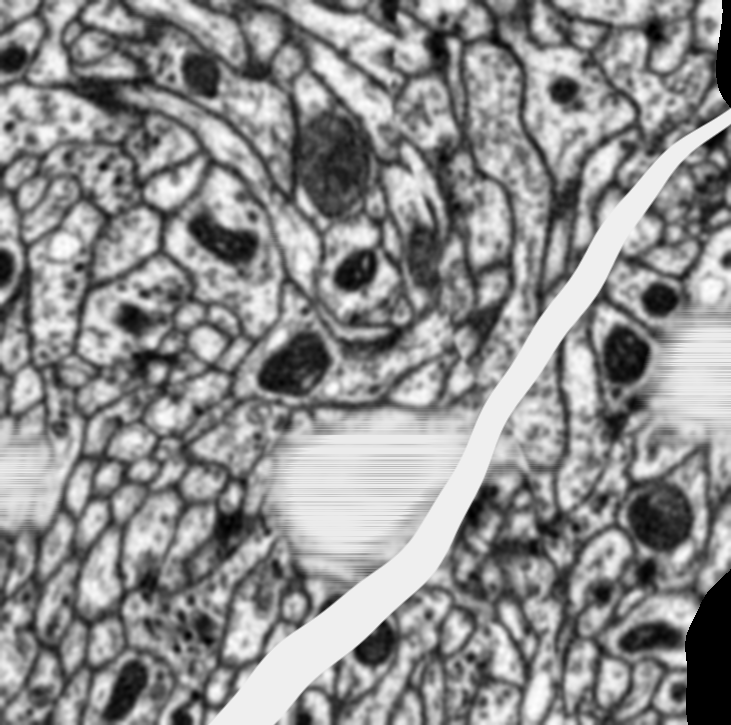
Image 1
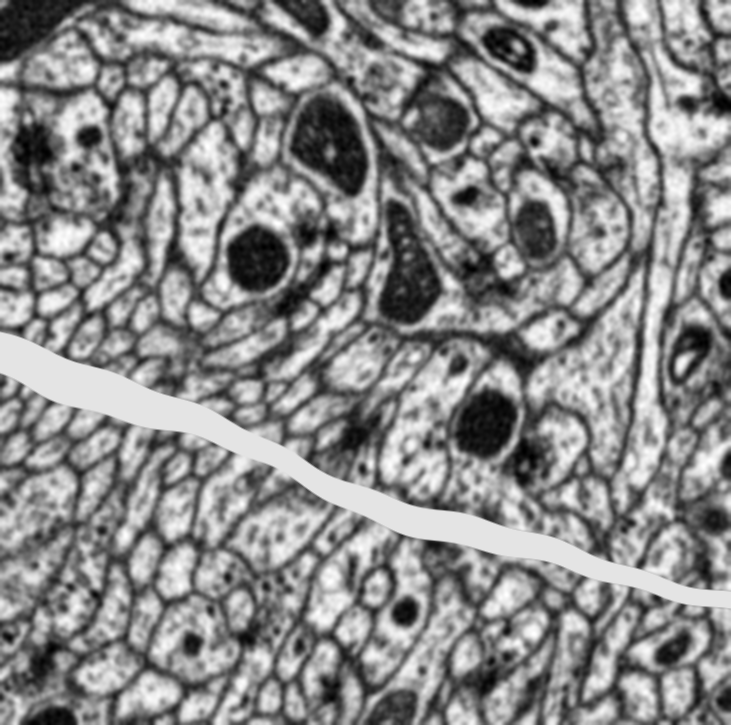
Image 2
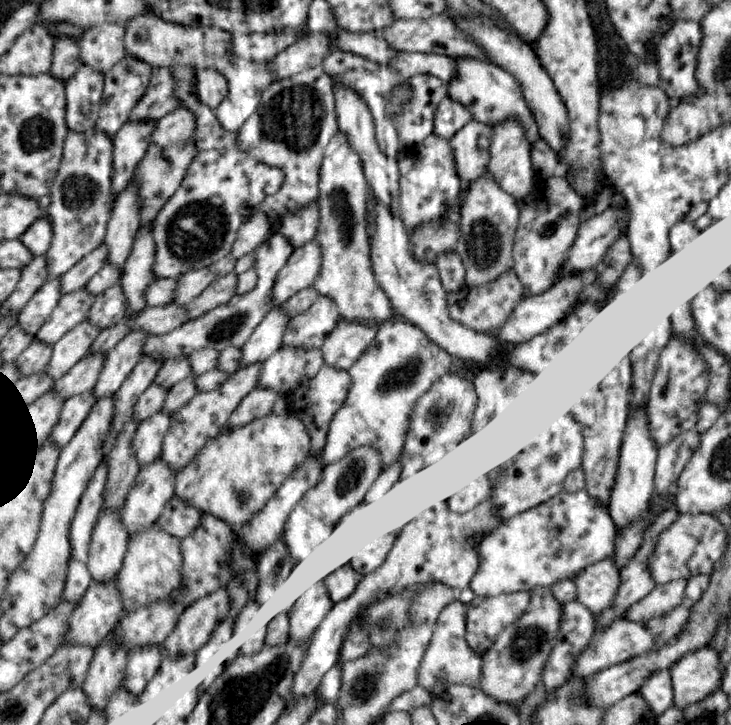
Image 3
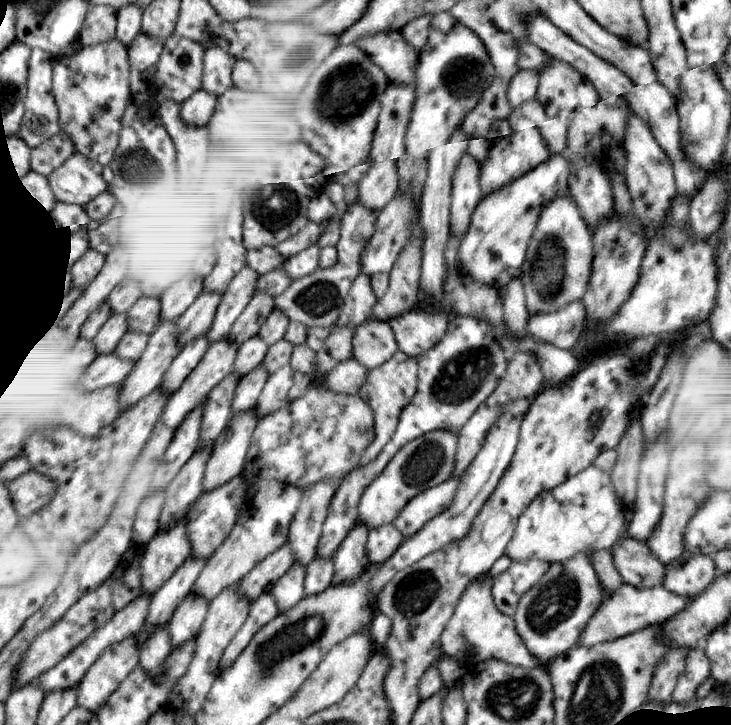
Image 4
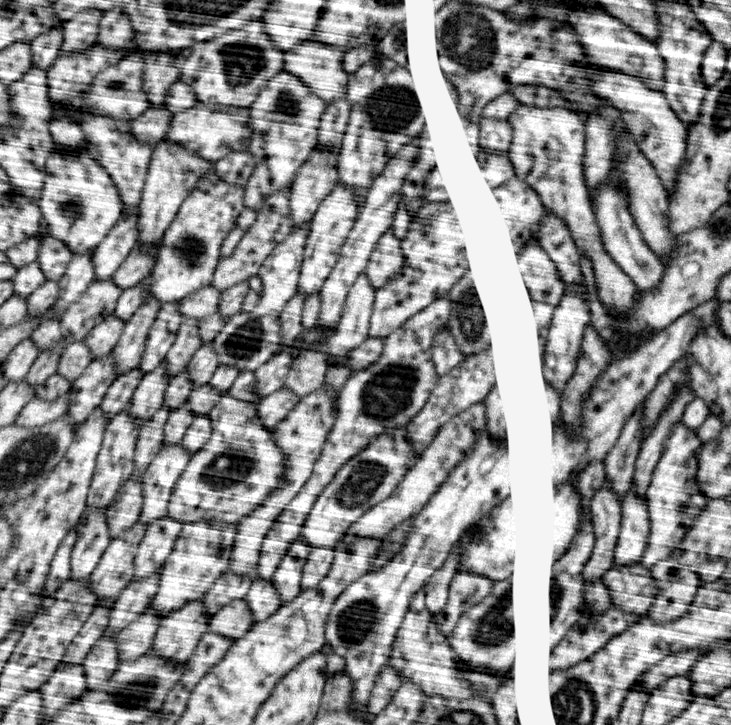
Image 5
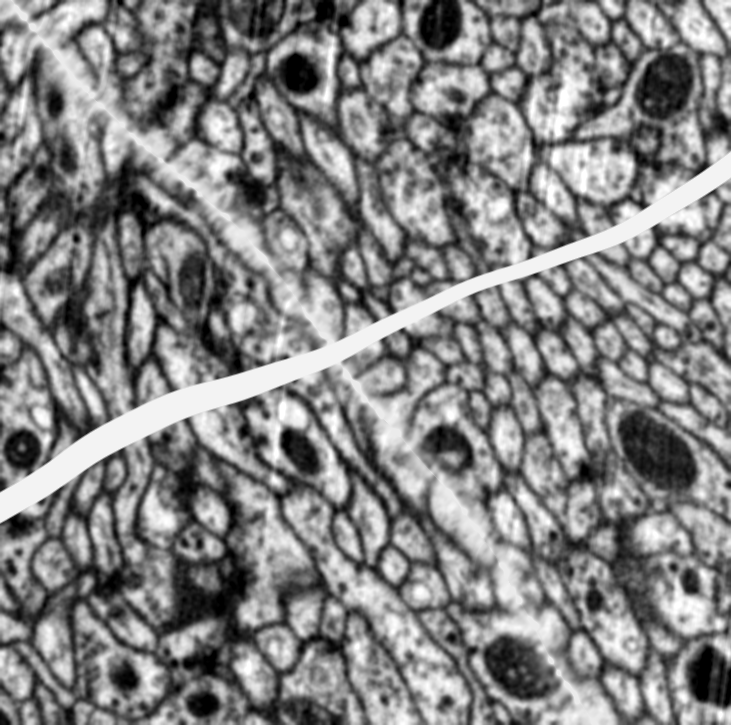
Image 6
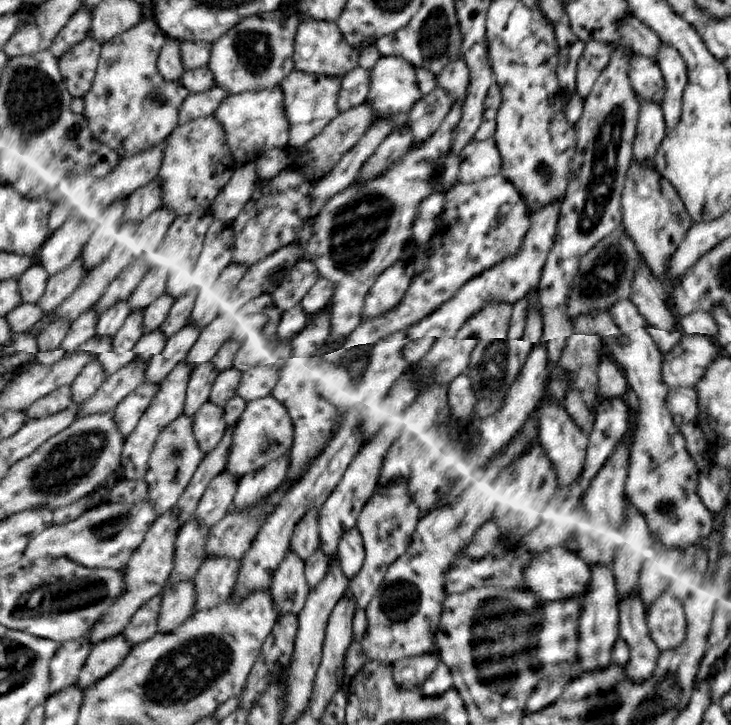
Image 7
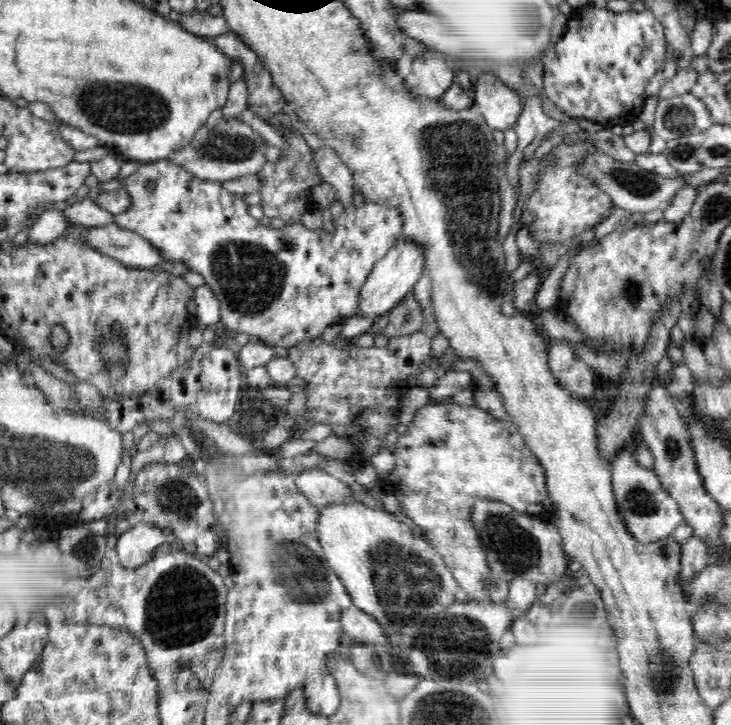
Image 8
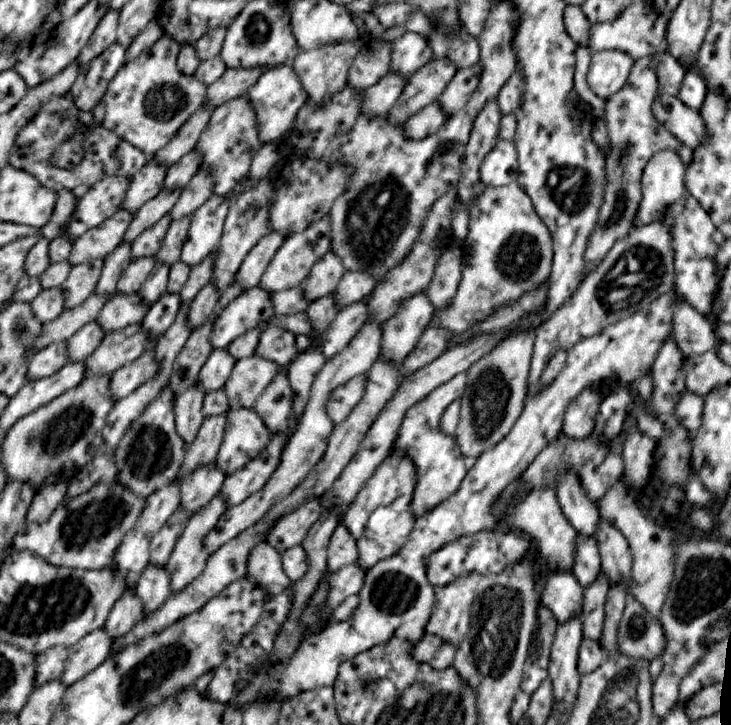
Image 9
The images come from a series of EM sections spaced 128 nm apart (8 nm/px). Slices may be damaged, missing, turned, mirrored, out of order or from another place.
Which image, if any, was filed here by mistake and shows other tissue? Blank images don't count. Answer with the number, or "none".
8

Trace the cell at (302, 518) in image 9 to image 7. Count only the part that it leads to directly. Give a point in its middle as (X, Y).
(306, 539)

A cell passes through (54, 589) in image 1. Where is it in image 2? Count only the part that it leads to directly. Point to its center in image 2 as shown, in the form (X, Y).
(144, 495)

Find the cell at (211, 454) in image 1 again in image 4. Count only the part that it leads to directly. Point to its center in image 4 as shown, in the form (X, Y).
(402, 295)

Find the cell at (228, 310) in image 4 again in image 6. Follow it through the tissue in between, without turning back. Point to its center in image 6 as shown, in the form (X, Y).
(513, 294)

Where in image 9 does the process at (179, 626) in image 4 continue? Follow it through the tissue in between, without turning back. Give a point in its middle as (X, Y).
(186, 565)

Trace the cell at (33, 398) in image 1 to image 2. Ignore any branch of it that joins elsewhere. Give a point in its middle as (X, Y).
(147, 313)

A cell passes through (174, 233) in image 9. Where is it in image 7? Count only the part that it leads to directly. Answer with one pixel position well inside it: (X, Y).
(154, 283)

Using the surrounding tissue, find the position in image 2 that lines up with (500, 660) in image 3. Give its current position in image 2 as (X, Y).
(511, 684)

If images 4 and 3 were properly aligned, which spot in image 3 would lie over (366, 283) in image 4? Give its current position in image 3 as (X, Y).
(294, 297)

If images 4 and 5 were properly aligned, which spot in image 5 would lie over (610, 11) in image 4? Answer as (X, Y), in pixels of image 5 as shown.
(575, 28)

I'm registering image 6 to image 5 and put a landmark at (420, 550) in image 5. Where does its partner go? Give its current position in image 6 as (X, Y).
(247, 518)

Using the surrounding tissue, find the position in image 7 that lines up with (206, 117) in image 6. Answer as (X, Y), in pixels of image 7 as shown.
(481, 155)

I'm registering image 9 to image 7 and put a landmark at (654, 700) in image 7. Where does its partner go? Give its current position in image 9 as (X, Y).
(616, 696)

